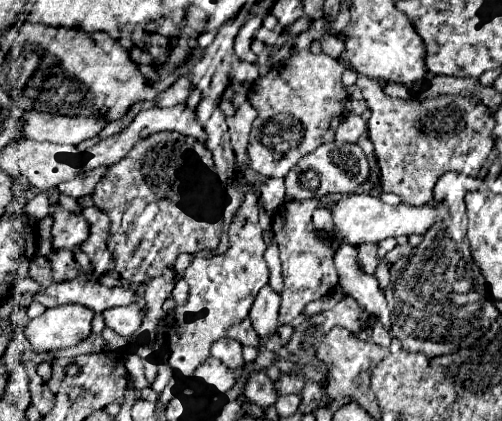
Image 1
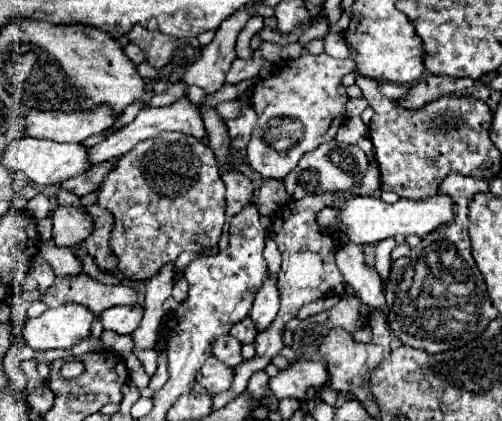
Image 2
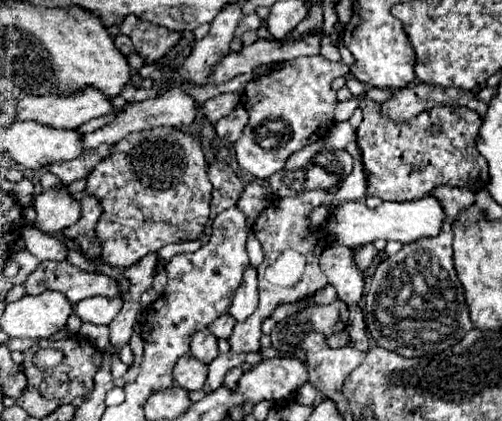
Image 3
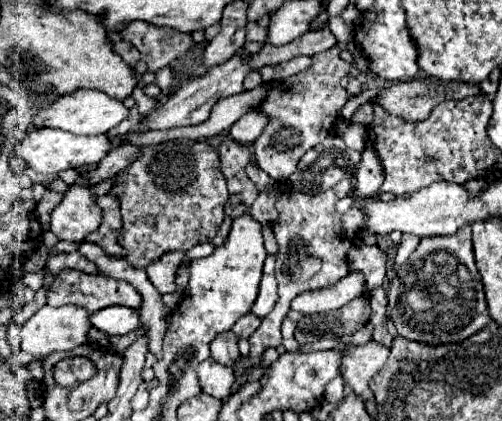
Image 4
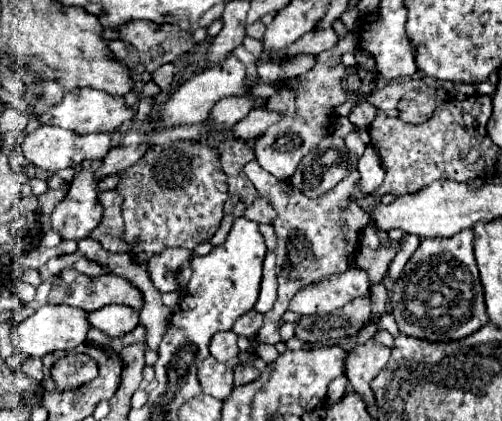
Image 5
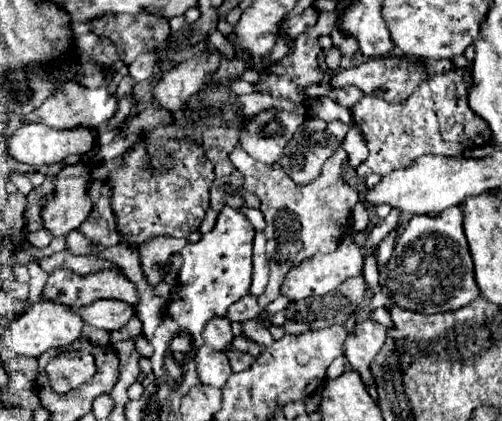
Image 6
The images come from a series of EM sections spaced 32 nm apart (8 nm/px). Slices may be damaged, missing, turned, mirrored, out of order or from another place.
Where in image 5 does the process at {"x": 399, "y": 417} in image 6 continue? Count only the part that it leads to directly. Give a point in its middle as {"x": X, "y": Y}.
{"x": 437, "y": 401}

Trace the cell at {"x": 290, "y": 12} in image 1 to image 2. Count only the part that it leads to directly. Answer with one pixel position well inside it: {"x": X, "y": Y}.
{"x": 290, "y": 14}

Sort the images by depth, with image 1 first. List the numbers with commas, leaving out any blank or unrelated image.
1, 2, 3, 4, 5, 6

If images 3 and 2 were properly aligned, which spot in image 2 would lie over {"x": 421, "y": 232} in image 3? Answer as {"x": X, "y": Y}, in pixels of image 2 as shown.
{"x": 438, "y": 224}

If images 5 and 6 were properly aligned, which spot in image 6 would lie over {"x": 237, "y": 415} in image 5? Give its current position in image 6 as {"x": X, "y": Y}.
{"x": 236, "y": 403}

